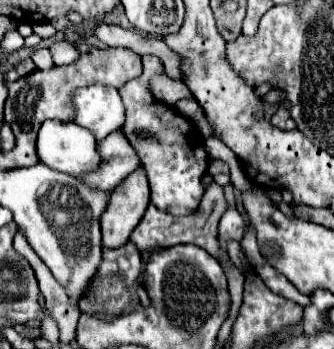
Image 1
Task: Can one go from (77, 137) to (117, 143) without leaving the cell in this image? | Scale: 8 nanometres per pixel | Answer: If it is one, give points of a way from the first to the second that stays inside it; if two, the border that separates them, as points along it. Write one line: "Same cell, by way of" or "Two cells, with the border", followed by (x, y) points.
Two cells, with the border (80, 177), (81, 175), (94, 173), (95, 169), (97, 169), (97, 167), (100, 167), (101, 156), (98, 150), (98, 142)

